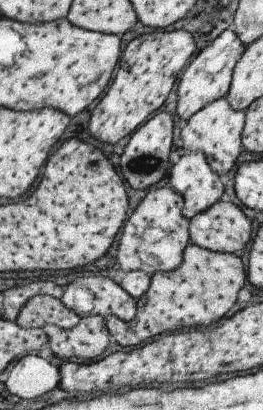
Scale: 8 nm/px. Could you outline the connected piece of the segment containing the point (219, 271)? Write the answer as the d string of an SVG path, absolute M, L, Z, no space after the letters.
M189 244L184 249L184 257L178 268L168 272L157 272L150 277L149 289L136 300L135 317L128 322L110 315L105 319L109 333L115 341L123 347L135 347L151 337L157 337L159 333L169 333L171 330L194 327L195 325L213 325L237 302L237 293L244 287L247 281L245 267L241 258L231 252L214 252L197 244Z

